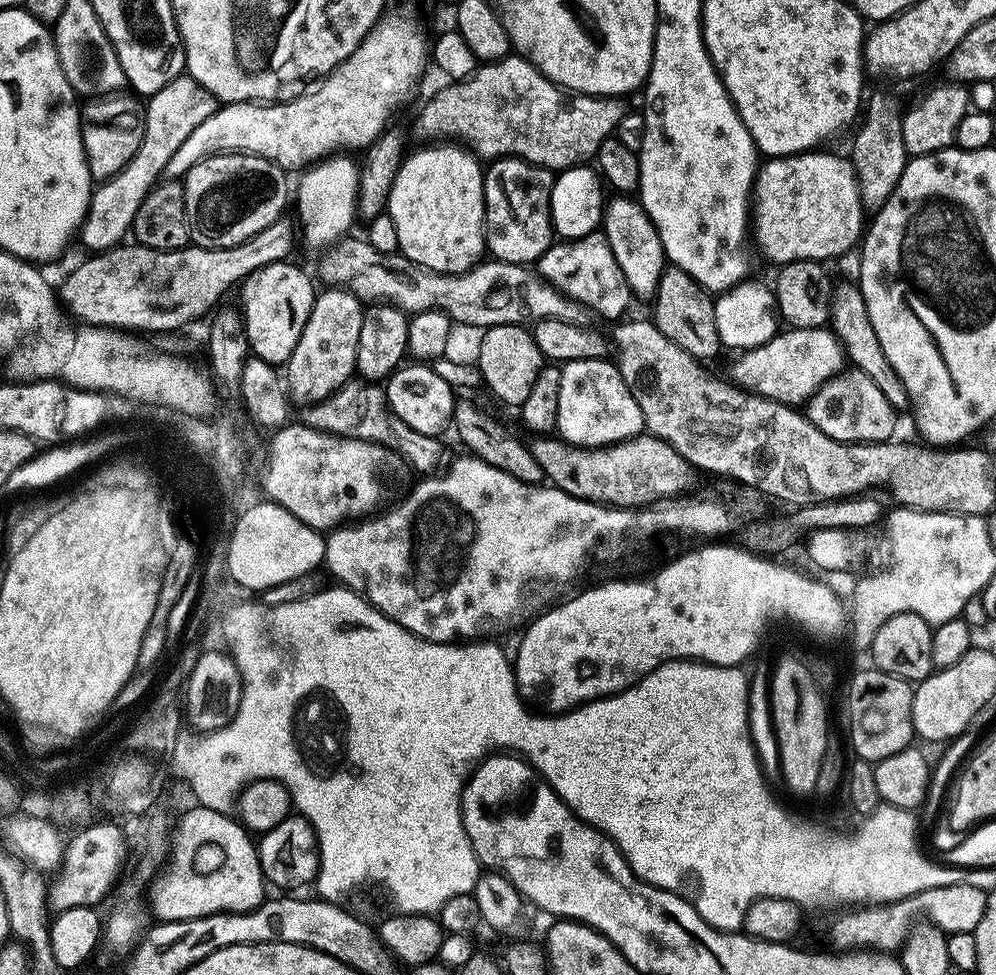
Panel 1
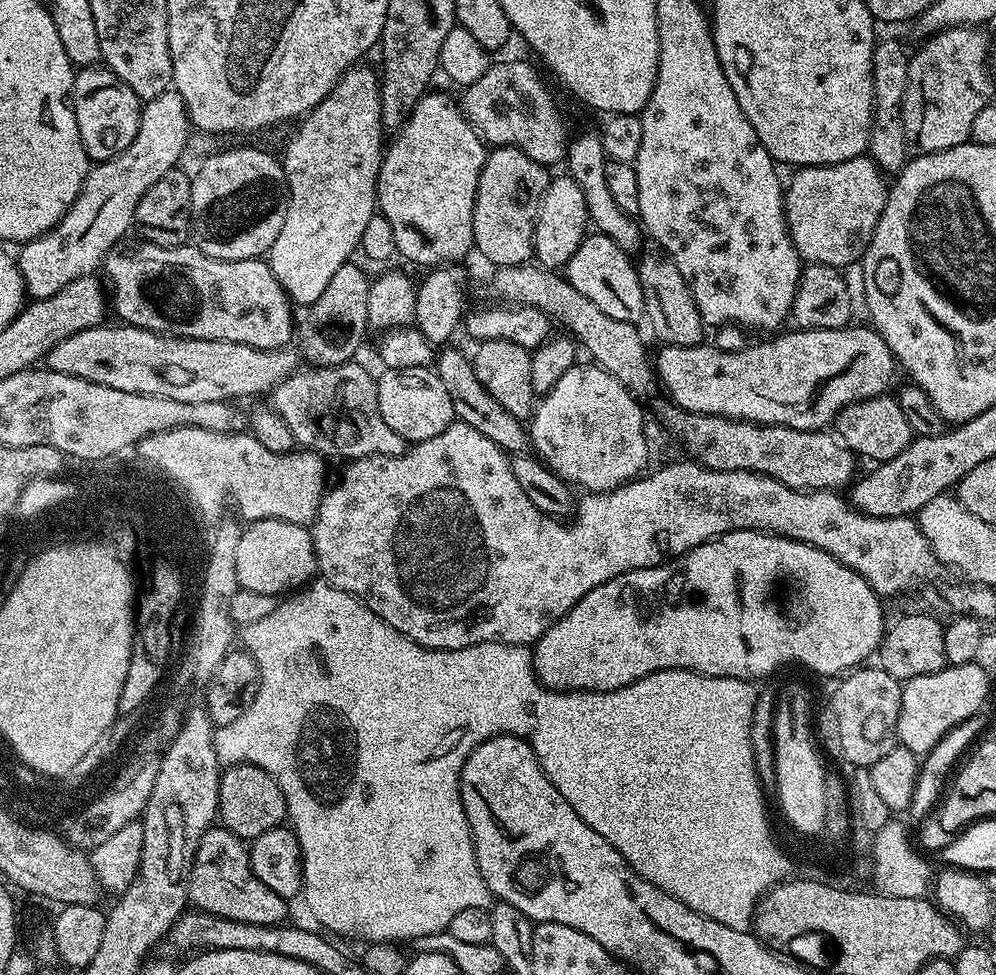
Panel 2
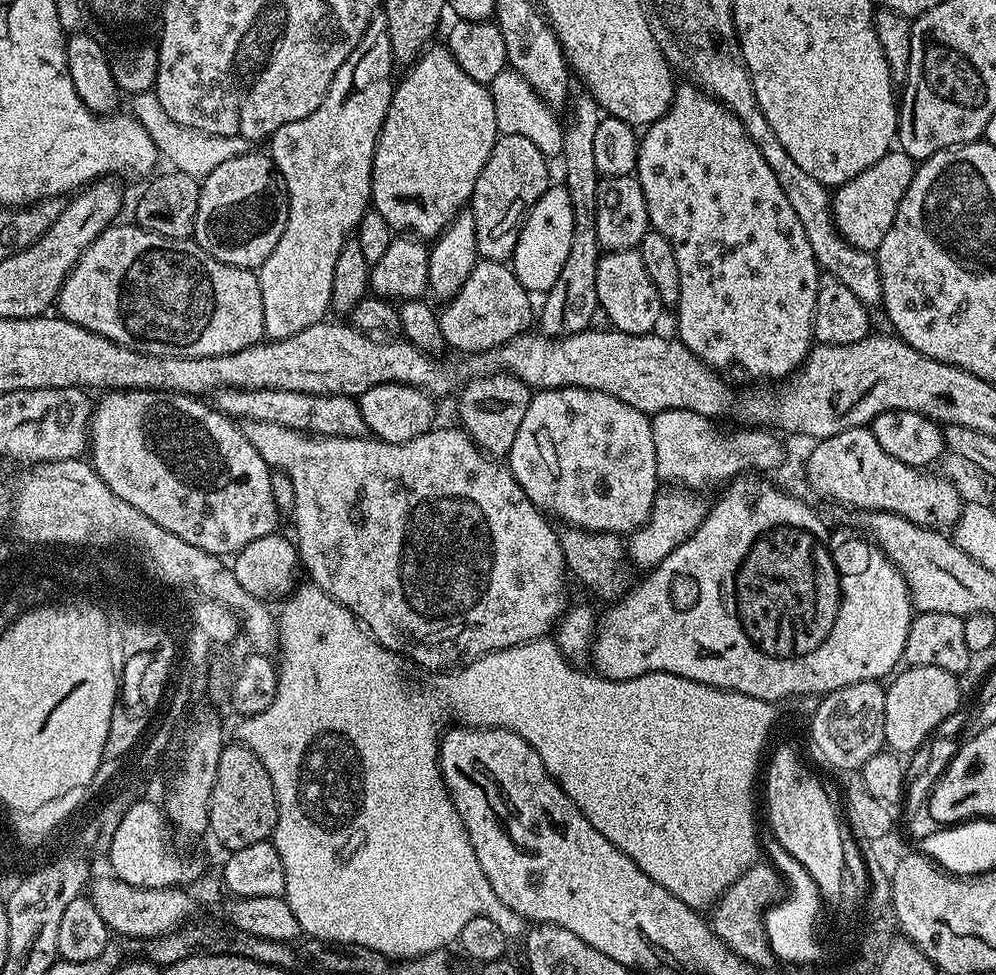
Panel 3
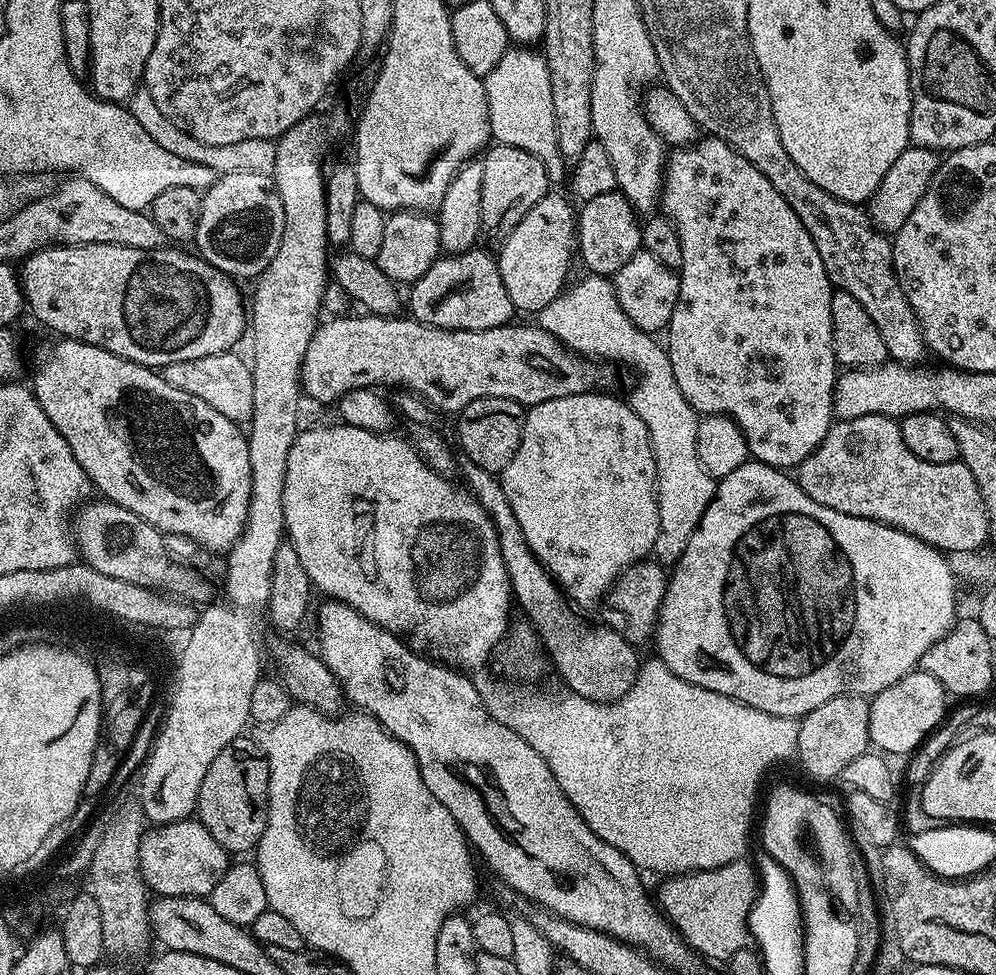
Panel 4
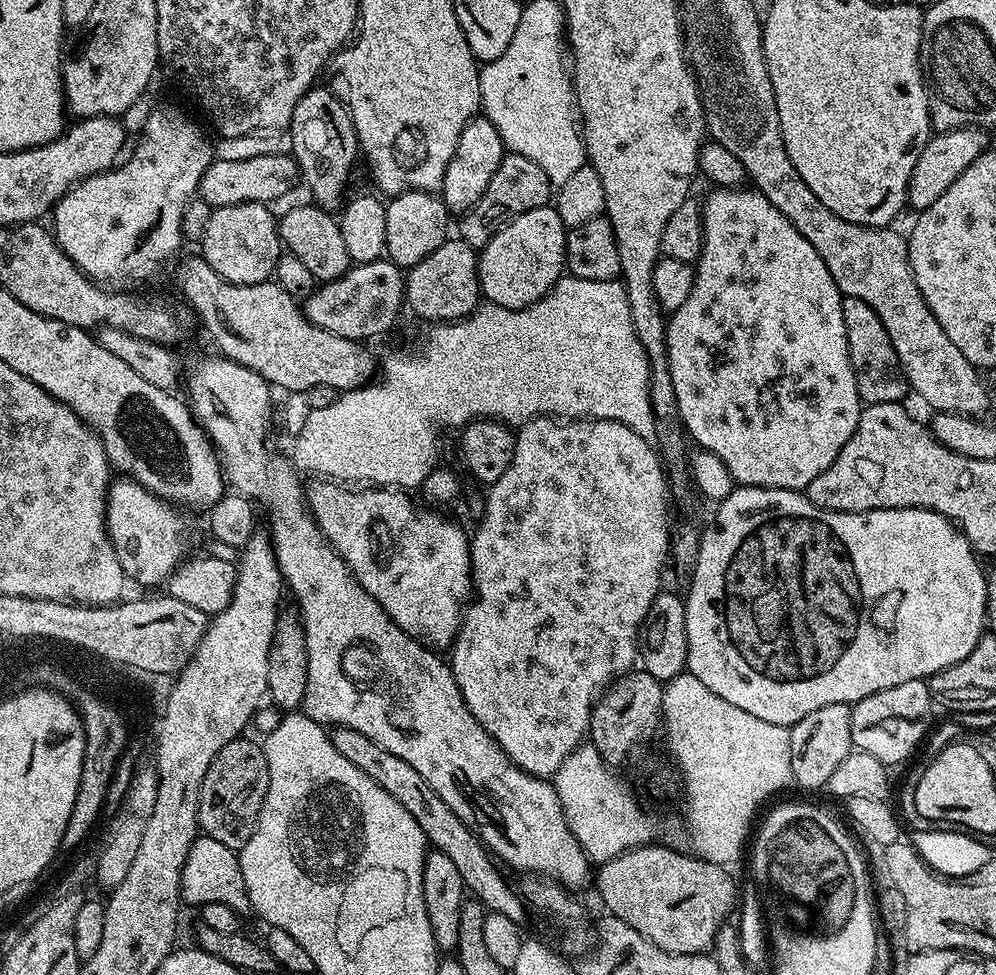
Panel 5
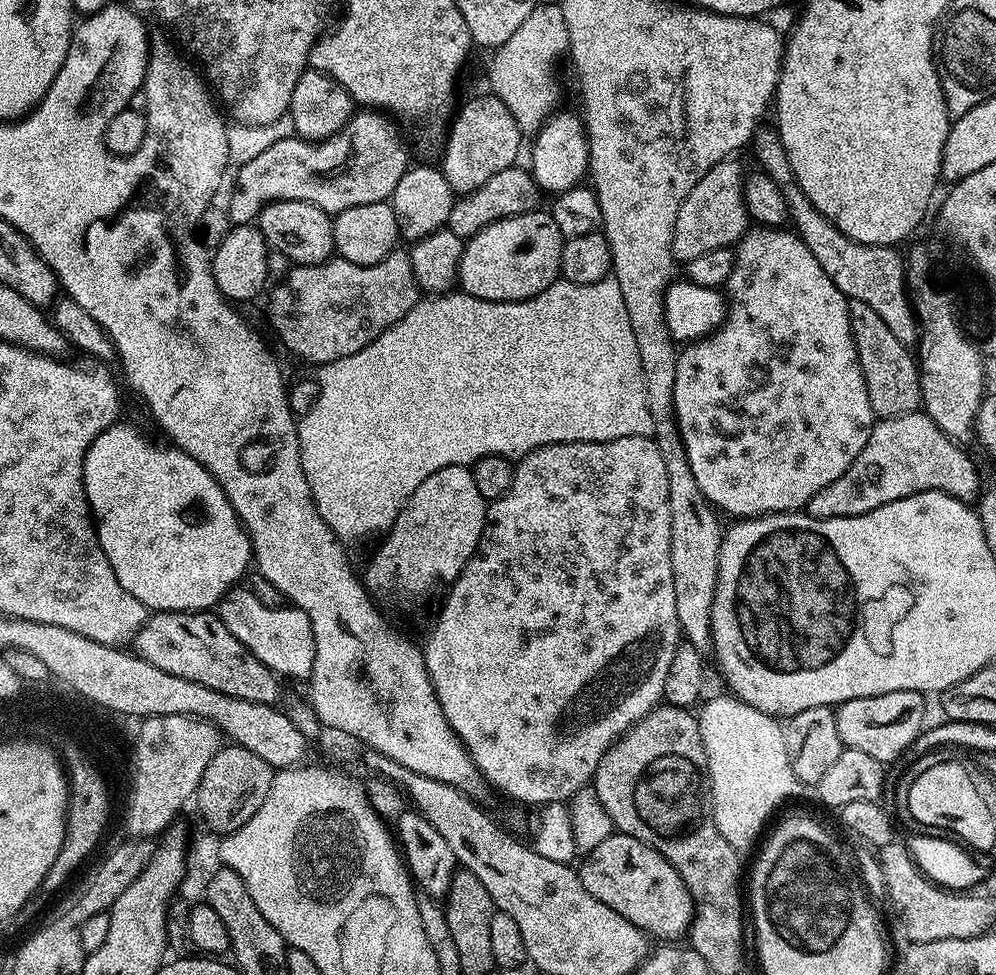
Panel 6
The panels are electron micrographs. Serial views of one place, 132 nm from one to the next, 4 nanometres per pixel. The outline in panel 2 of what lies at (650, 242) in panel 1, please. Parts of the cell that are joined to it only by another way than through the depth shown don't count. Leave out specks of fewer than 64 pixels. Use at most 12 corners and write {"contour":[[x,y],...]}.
{"contour":[[594,131],[571,137],[567,175],[591,223],[622,251],[639,253],[642,228],[606,186],[608,160]]}

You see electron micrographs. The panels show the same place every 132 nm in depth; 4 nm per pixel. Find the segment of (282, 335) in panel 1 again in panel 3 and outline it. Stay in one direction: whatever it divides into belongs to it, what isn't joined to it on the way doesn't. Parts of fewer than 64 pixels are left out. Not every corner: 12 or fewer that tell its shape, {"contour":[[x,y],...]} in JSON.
{"contour":[[135,223],[55,307],[147,356],[265,339],[260,277]]}

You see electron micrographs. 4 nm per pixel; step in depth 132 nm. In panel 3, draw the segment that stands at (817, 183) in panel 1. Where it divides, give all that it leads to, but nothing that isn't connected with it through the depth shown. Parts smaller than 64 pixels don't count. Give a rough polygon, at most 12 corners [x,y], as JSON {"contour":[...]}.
{"contour":[[890,150],[832,196],[837,230],[875,253],[917,165]]}

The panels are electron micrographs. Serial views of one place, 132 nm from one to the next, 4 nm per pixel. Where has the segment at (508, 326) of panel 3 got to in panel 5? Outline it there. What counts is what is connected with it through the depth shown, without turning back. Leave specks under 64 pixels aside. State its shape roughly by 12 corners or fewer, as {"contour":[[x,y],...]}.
{"contour":[[445,240],[407,269],[407,307],[427,322],[482,303],[477,249]]}

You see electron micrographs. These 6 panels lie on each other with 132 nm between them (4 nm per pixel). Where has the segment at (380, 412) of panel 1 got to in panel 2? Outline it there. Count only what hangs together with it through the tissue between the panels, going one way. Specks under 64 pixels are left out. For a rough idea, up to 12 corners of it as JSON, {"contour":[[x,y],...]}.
{"contour":[[357,362],[293,371],[270,407],[301,449],[400,456],[377,377]]}

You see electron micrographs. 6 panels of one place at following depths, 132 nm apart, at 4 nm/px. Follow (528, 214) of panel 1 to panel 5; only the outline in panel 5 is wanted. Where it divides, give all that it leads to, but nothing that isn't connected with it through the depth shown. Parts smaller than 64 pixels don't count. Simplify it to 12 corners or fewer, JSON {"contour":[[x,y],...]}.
{"contour":[[505,155],[486,194],[459,217],[459,239],[485,248],[499,228],[545,207],[538,162]]}

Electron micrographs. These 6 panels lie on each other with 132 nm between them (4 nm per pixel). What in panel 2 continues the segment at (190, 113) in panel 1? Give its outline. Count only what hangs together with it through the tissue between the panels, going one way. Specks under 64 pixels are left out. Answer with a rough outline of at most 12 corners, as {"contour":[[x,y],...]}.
{"contour":[[147,101],[122,154],[89,171],[50,231],[19,249],[25,293],[93,275],[142,194],[181,163],[188,110]]}

